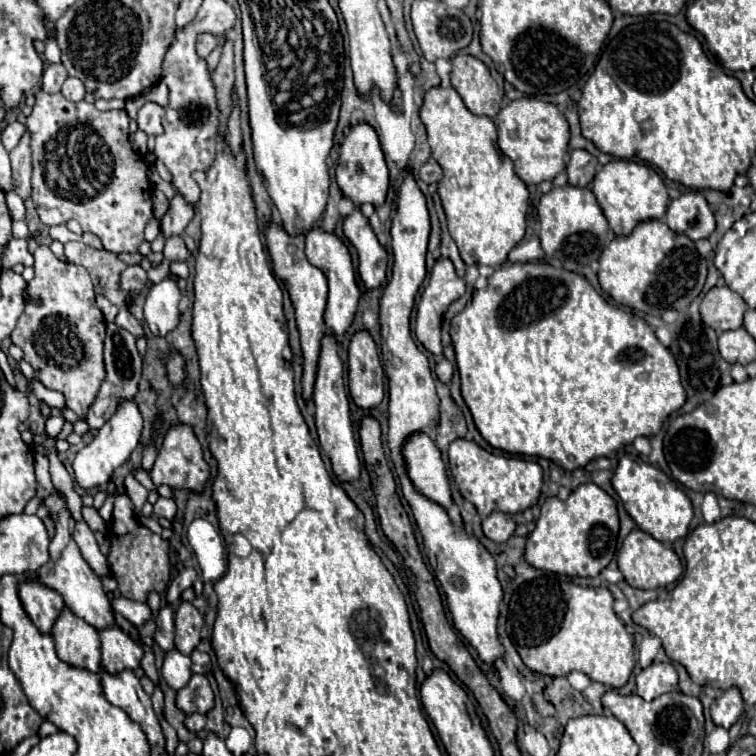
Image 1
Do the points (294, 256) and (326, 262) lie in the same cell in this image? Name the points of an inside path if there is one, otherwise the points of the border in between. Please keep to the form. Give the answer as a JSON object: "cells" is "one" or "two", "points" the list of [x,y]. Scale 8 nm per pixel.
{"cells":"two","points":[[304,234],[307,260],[313,266],[319,268],[327,277],[328,300],[324,313],[325,326],[327,327],[326,333]]}

